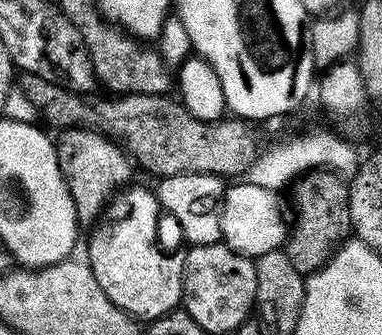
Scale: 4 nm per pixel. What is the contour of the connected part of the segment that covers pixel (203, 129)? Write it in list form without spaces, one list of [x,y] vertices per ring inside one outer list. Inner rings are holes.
[[[22,73],[17,76],[16,83],[35,106],[42,121],[43,119],[48,121],[58,127],[57,129],[89,128],[108,137],[113,137],[124,144],[125,150],[135,159],[138,167],[140,165],[158,179],[191,173],[217,175],[226,179],[234,175],[238,176],[232,178],[242,177],[245,176],[246,170],[253,165],[260,151],[260,148],[254,144],[254,135],[250,132],[251,124],[249,122],[238,117],[223,117],[216,123],[205,123],[192,117],[192,113],[188,113],[188,109],[183,107],[181,102],[174,97],[130,93],[112,99],[116,101],[110,103],[90,104],[85,103],[88,101],[76,92],[71,92],[66,87],[52,81],[46,81],[41,77]]]

